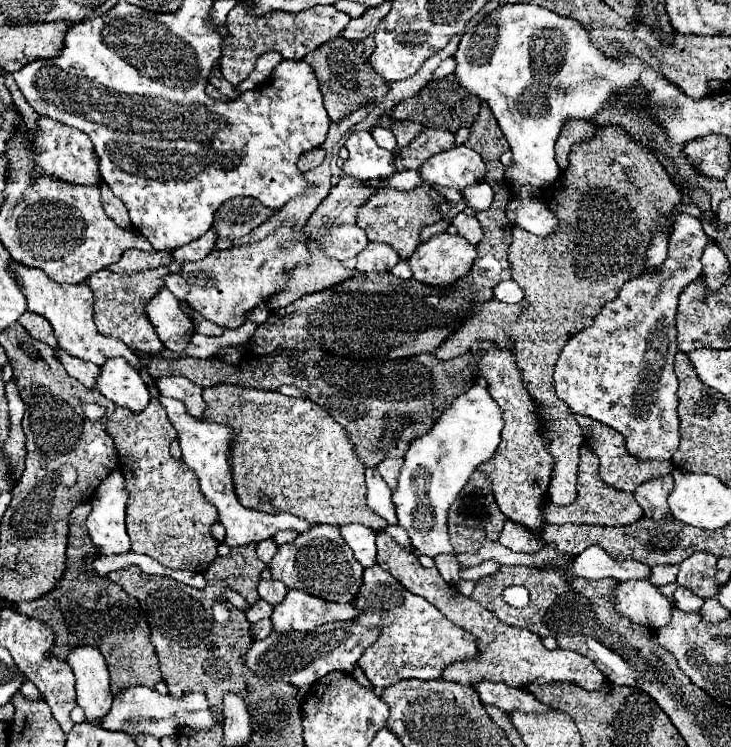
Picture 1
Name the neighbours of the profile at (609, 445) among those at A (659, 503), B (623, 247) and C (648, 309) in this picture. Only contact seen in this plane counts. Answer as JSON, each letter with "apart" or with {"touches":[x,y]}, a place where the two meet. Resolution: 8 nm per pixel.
{"A":{"touches":[650,480]},"B":{"touches":[580,428]},"C":{"touches":[623,439]}}

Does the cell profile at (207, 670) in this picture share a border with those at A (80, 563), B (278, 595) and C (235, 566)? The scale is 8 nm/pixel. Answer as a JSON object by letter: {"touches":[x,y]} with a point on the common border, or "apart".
{"A":{"touches":[146,621]},"B":"apart","C":{"touches":[219,582]}}

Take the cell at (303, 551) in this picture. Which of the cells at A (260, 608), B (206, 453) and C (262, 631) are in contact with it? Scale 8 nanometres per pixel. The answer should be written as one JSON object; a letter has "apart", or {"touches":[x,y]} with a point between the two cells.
{"A":"apart","B":{"touches":[307,530]},"C":"apart"}

